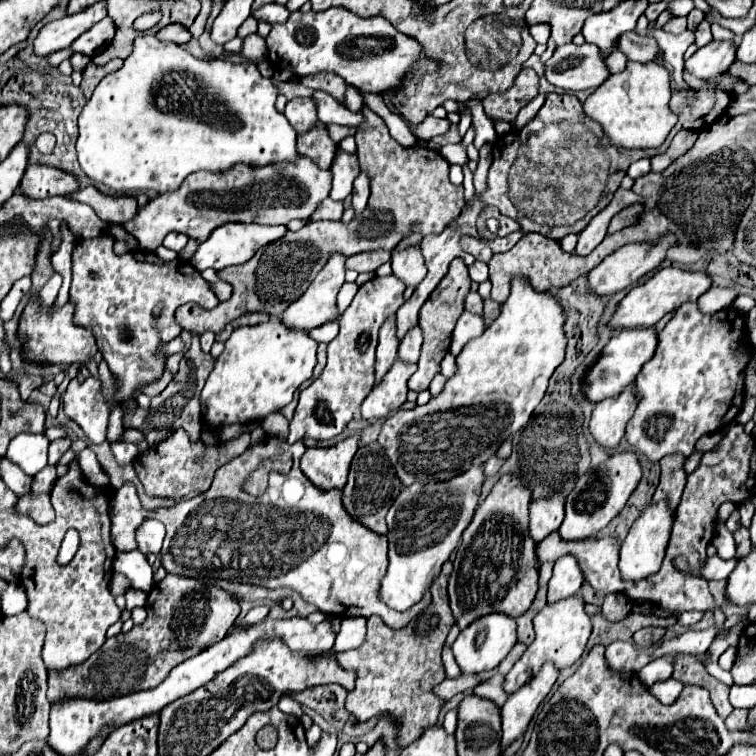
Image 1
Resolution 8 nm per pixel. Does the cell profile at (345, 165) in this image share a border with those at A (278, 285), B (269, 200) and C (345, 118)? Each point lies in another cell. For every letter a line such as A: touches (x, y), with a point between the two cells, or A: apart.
A: touches (358, 162)
B: touches (331, 182)
C: apart

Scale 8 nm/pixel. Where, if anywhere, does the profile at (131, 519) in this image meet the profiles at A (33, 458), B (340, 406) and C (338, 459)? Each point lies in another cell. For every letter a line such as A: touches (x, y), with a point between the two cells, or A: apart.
A: apart
B: touches (293, 442)
C: touches (310, 480)

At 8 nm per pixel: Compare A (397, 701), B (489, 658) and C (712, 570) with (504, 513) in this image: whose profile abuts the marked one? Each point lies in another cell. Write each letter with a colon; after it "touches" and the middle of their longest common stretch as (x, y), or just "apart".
A: touches (448, 594)
B: touches (488, 614)
C: apart

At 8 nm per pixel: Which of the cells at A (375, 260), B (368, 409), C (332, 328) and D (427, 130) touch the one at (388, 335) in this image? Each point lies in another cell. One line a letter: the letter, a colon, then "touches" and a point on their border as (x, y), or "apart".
A: apart
B: touches (388, 371)
C: apart
D: apart

